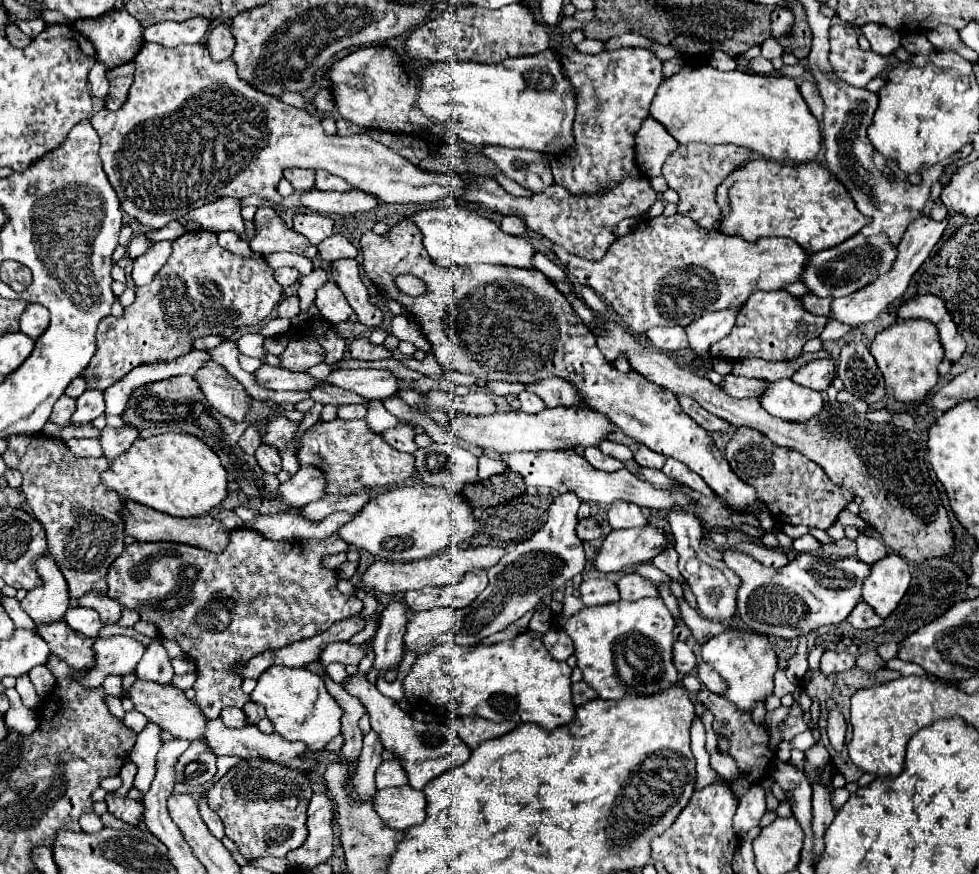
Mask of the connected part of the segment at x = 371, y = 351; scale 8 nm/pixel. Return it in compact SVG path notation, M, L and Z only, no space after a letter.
M355 339L349 345L349 353L353 359L363 359L363 361L377 361L377 359L387 359L393 355L383 345L379 345L379 347L371 345L369 339Z

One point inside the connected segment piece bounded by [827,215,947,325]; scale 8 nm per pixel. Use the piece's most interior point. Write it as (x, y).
(923, 234)

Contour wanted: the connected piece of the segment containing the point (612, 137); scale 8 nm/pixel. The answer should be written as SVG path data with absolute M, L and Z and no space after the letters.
M559 45L559 61L563 75L575 87L577 109L573 121L573 139L575 143L567 153L547 155L551 159L553 181L565 187L569 193L607 193L611 185L619 185L619 181L627 177L643 177L635 163L635 133L639 131L643 119L649 117L649 105L655 97L659 81L663 79L661 59L651 49L645 47L623 47L617 51L601 51L597 55L585 55L573 49L571 45Z

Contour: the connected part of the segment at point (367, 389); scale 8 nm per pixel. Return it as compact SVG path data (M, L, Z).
M337 369L331 371L327 377L329 385L359 393L361 397L367 399L385 399L397 393L401 389L401 379L397 379L389 371L375 371L375 369Z

